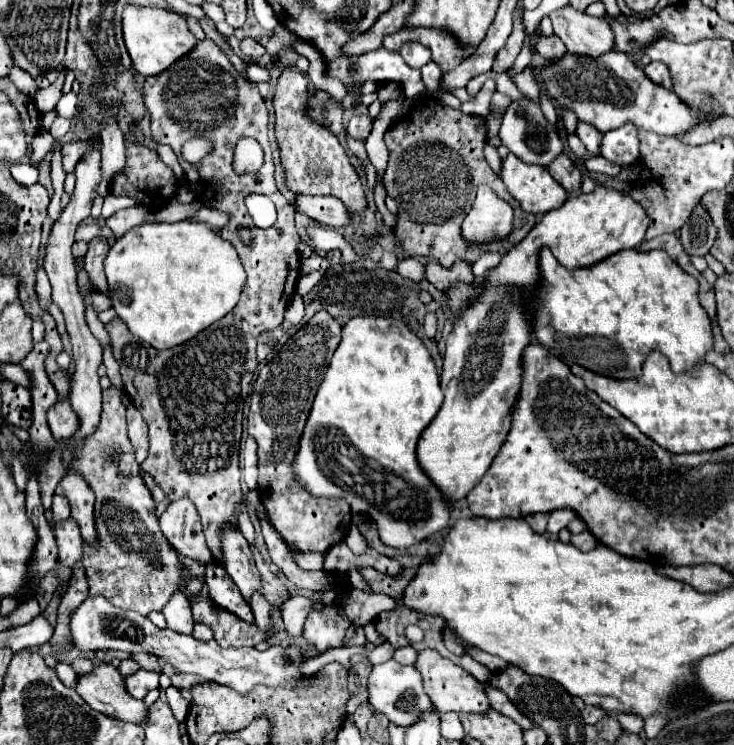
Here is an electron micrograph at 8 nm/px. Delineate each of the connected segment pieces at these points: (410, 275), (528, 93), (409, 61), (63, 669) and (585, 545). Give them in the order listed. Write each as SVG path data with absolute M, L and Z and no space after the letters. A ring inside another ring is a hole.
M404 259L398 263L398 273L410 281L424 281L424 263L420 259Z
M526 67L520 75L516 75L516 77L514 77L514 83L518 85L518 91L520 91L526 99L530 99L530 101L534 101L534 103L540 103L540 89L538 89L538 83L536 83L530 67Z
M404 43L400 49L400 55L404 57L406 65L410 65L412 69L420 69L422 65L426 65L430 61L430 49L424 47L422 43Z
M56 661L54 673L58 675L58 679L60 679L64 685L68 685L68 687L76 687L76 671L74 671L68 663Z
M582 531L582 533L576 533L576 535L572 535L570 537L570 543L574 545L574 547L578 547L580 551L590 551L590 549L594 549L596 547L596 537L592 537L592 533L588 533L588 531Z

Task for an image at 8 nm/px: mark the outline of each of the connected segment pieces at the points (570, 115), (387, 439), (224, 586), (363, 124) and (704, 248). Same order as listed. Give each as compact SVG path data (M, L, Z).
M564 107L561 108L561 115L563 118L563 125L568 134L575 133L578 119L573 111L566 109Z
M354 317L350 319L344 327L342 327L342 341L338 345L338 349L334 351L334 357L330 361L330 367L324 375L324 381L318 387L318 393L314 397L304 433L300 437L298 443L298 451L294 455L292 461L292 475L296 479L296 483L308 491L312 497L324 497L324 499L346 499L352 513L368 513L370 517L374 517L376 525L378 525L378 533L382 537L382 543L388 547L396 547L396 549L404 549L414 545L416 541L422 541L426 537L430 537L432 533L448 527L448 505L442 499L442 495L438 493L438 489L434 489L434 485L430 483L430 479L422 473L422 469L418 469L418 461L416 461L416 441L420 437L420 433L424 431L424 427L434 419L434 415L438 413L440 405L442 405L442 389L440 389L440 381L438 381L438 373L436 373L436 365L428 353L428 349L424 347L424 343L398 319L388 319L388 317Z
M212 561L212 563L206 565L204 581L208 583L208 595L210 595L210 599L218 607L224 607L226 611L238 615L246 623L254 623L254 613L252 613L248 601L236 589L234 581L228 577L226 569L220 563Z
M354 115L348 123L348 135L350 137L356 137L356 139L366 139L370 135L370 129L372 129L372 117L370 115Z
M698 203L694 207L688 223L684 223L680 229L680 241L688 255L704 257L710 251L710 247L714 245L716 233L718 231L716 231L710 215L702 207L702 203Z

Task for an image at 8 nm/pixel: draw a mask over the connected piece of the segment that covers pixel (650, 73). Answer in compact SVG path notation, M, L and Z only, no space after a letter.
M650 61L648 65L644 65L644 73L646 77L652 81L652 83L658 83L666 89L672 89L672 83L670 83L670 73L668 73L668 67L660 61Z

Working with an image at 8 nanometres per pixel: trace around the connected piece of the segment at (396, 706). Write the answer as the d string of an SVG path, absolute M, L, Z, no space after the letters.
M386 661L372 667L370 679L368 679L368 701L374 707L374 711L384 713L390 723L408 729L418 721L418 717L436 711L434 705L428 701L428 695L422 689L420 675L414 667L400 665L396 661Z

